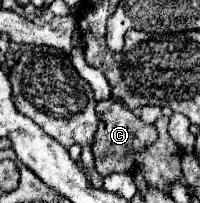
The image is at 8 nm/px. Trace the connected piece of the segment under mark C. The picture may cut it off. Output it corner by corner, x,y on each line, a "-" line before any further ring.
115,99
99,101
97,103
97,117
99,117
99,129
95,133
95,143
91,147
97,173
101,177
107,177
111,173
131,173
135,167
133,153
139,151
141,147
155,143
155,139
157,139
155,125
143,123
139,117
135,117
127,107
123,107

